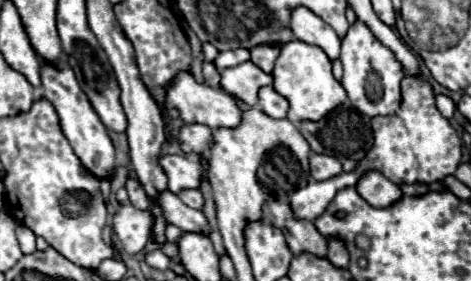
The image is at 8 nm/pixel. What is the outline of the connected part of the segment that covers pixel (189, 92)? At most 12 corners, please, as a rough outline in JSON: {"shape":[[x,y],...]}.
{"shape":[[177,74],[165,106],[185,124],[237,128],[241,108],[229,94]]}

